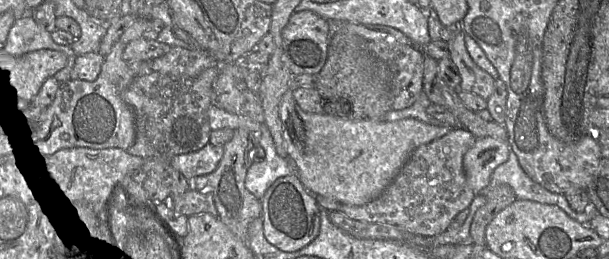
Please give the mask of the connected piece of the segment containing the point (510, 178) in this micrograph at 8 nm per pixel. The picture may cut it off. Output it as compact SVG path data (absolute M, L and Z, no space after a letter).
M510 149L508 159L494 169L488 188L502 184L509 185L513 189L516 199L556 205L571 218L575 220L577 218L577 214L572 211L566 196L551 192L533 181L521 167L518 157L512 149Z

